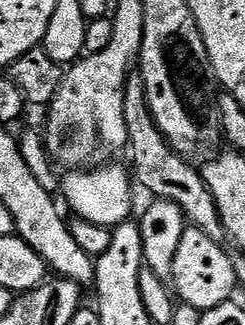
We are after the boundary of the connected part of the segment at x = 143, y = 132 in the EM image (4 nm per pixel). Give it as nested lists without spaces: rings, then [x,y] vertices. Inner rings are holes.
[[[138,71],[132,72],[124,88],[124,102],[126,103],[126,131],[128,132],[128,149],[132,153],[131,172],[135,180],[144,189],[149,189],[153,198],[172,200],[187,217],[189,226],[200,229],[210,239],[223,242],[226,234],[224,225],[220,221],[220,212],[214,203],[214,195],[206,187],[201,170],[192,169],[193,162],[189,158],[175,153],[170,143],[162,135],[158,123],[154,123],[152,112],[146,99],[146,87],[142,75]]]

